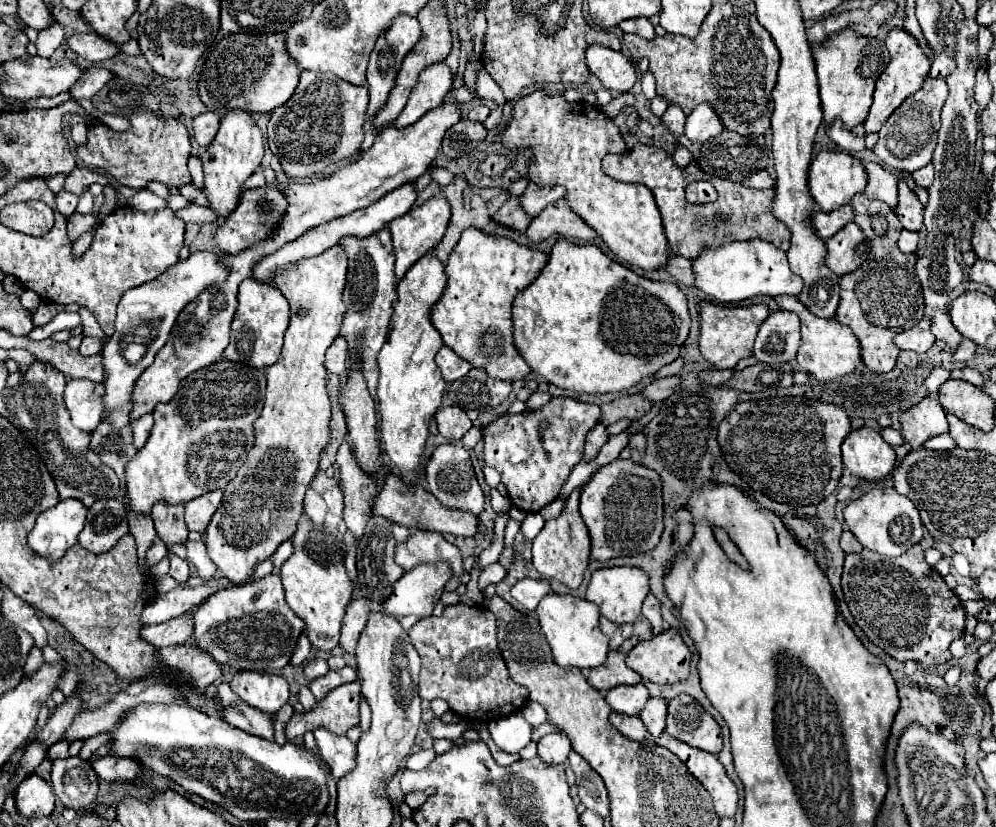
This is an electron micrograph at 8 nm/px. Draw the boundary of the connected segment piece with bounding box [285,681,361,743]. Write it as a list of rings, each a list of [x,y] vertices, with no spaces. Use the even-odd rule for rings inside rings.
[[[351,681],[333,689],[313,711],[293,715],[285,733],[287,739],[303,743],[303,733],[317,727],[325,727],[337,735],[345,735],[353,725],[359,723],[359,701],[361,683]]]

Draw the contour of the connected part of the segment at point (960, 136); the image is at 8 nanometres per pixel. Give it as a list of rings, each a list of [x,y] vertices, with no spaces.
[[[965,19],[965,25],[957,33],[957,49],[955,49],[955,61],[957,69],[945,79],[949,87],[949,97],[945,101],[945,107],[941,111],[941,129],[939,129],[939,143],[933,153],[933,165],[935,165],[935,181],[927,189],[929,201],[925,207],[925,227],[927,227],[927,239],[923,249],[917,255],[915,273],[923,285],[923,297],[925,297],[925,317],[933,319],[933,335],[935,339],[945,341],[951,349],[957,349],[961,341],[961,333],[953,327],[949,319],[949,293],[963,281],[963,271],[957,261],[957,245],[961,241],[961,219],[967,215],[967,211],[973,207],[971,197],[973,193],[969,189],[975,187],[975,141],[979,133],[977,125],[977,111],[979,105],[973,97],[975,87],[975,67],[969,65],[969,57],[977,55],[977,21]]]

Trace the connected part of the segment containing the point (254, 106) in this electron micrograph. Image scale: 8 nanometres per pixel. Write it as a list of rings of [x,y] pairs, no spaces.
[[[235,33],[221,39],[209,53],[199,79],[199,97],[209,111],[219,115],[229,109],[241,107],[251,113],[271,113],[283,105],[299,83],[301,69],[285,51],[285,37],[275,35],[251,35]]]

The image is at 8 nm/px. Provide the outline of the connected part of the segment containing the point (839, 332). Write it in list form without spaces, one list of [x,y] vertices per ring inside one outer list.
[[[781,295],[775,297],[781,309],[785,311],[795,311],[801,319],[801,347],[797,351],[797,367],[801,371],[811,373],[819,381],[833,381],[841,379],[845,373],[853,373],[861,363],[861,345],[859,339],[853,335],[853,331],[845,325],[841,325],[835,319],[821,319],[813,315],[803,303],[799,303],[795,297]]]

